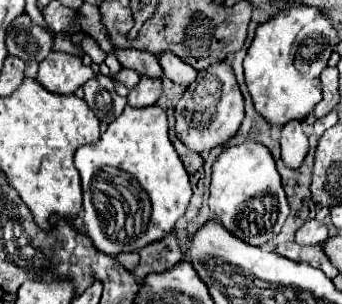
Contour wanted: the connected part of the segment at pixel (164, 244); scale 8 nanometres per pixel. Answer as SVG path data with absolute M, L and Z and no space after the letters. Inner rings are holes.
M169 233L165 239L155 241L145 249L141 249L139 255L141 255L141 263L139 267L135 267L133 275L139 283L143 283L143 277L147 277L149 273L165 273L167 269L177 265L181 259L181 249L177 237Z

